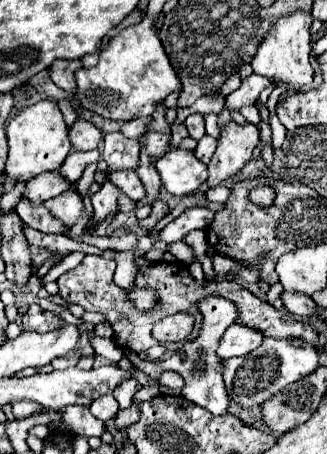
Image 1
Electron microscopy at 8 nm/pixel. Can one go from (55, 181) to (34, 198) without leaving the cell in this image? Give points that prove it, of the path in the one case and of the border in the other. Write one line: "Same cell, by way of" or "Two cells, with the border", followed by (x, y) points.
Same cell, by way of (34, 194)

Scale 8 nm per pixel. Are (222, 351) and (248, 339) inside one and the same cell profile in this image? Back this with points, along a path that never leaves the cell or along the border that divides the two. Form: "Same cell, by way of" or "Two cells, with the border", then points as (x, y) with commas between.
Same cell, by way of (227, 350)

